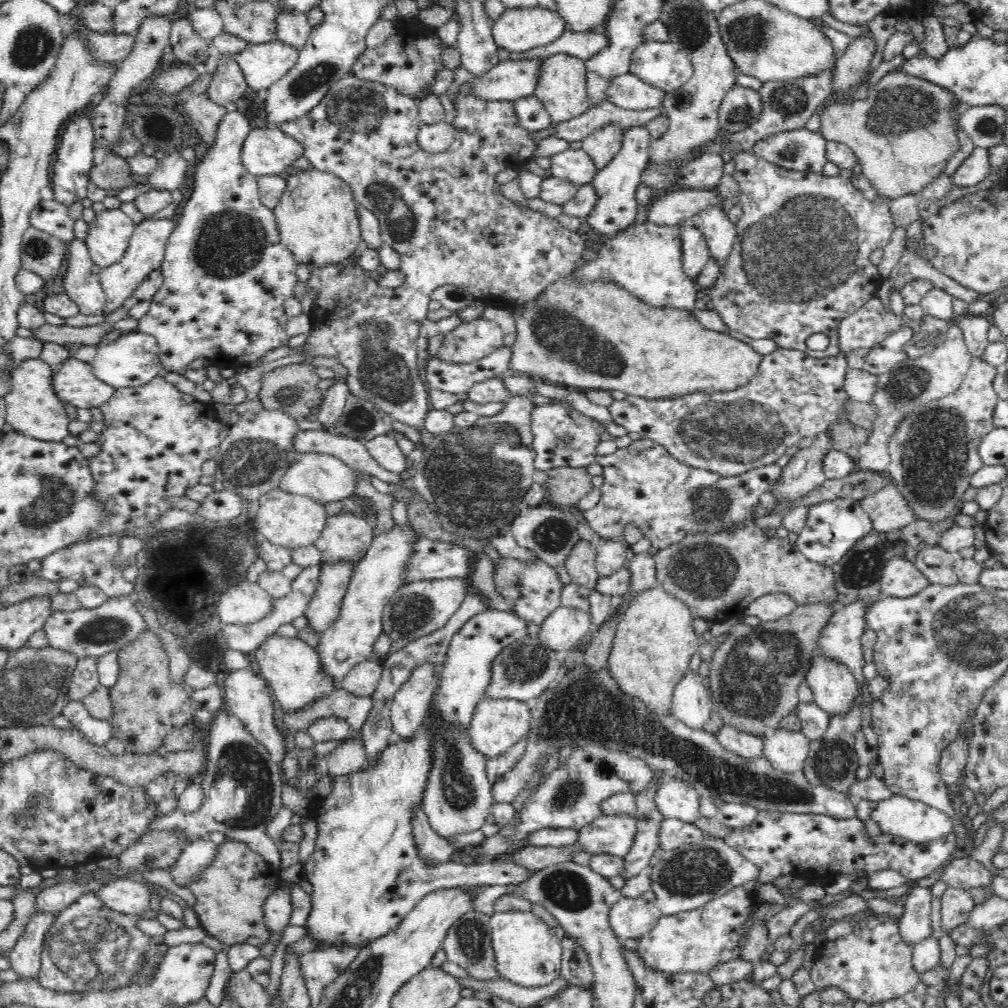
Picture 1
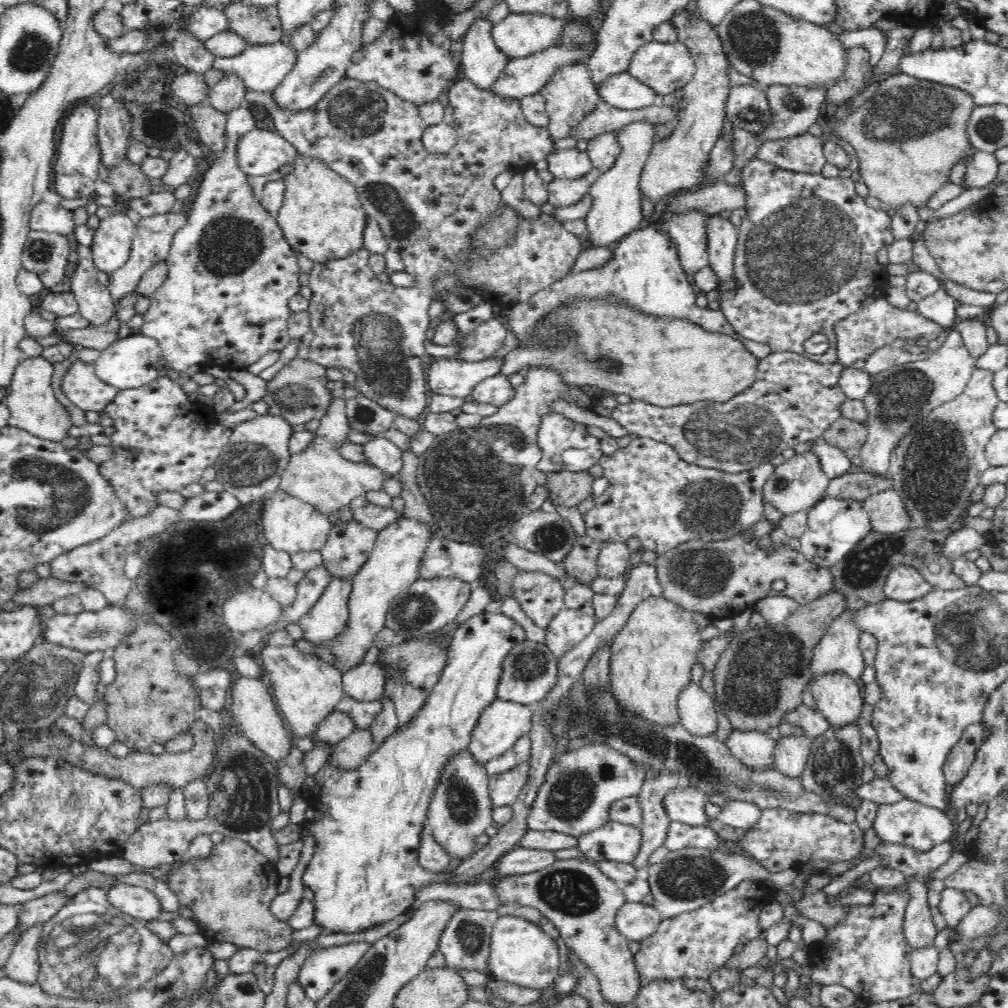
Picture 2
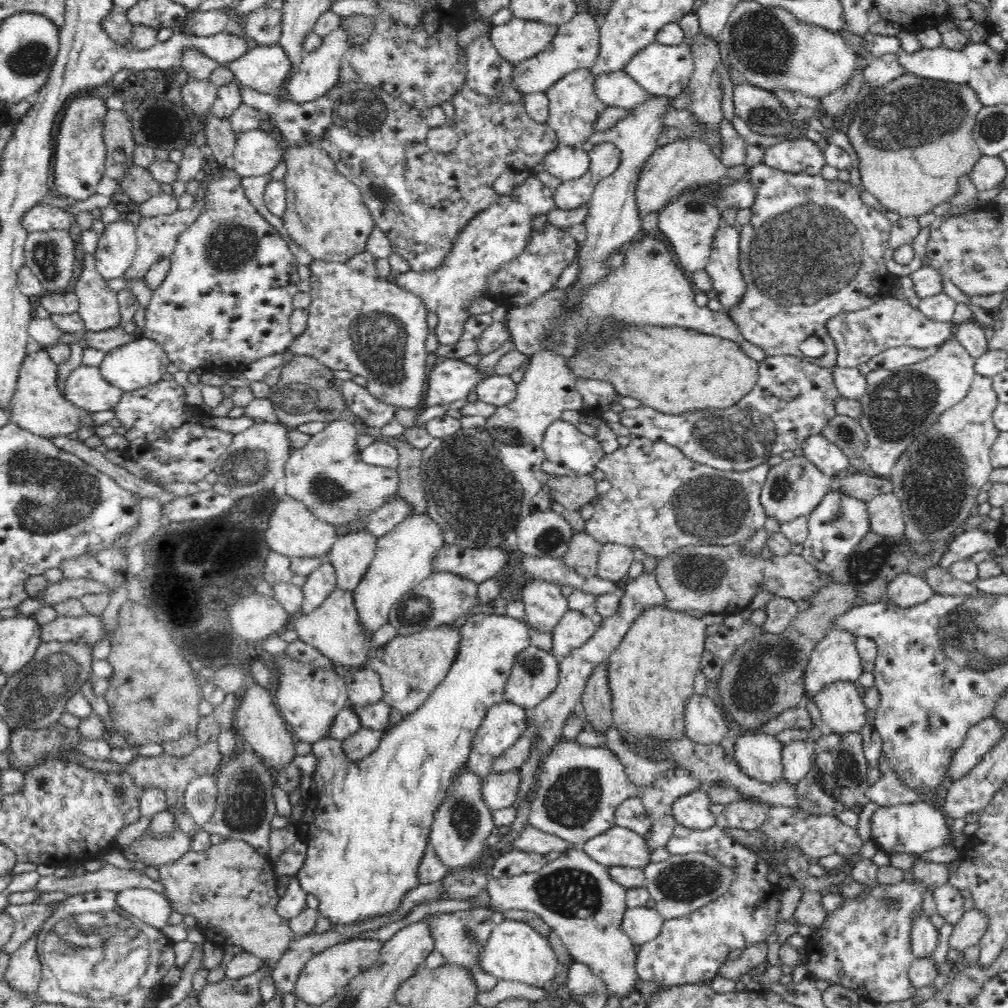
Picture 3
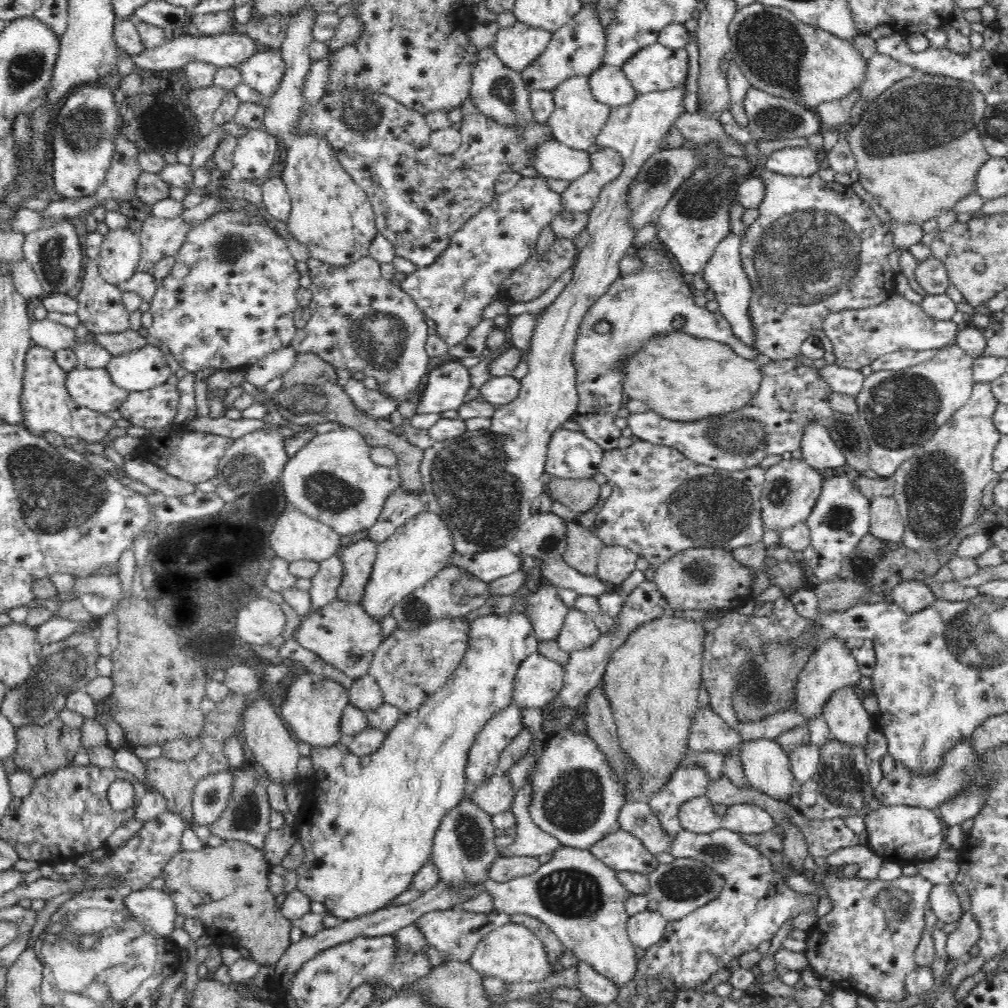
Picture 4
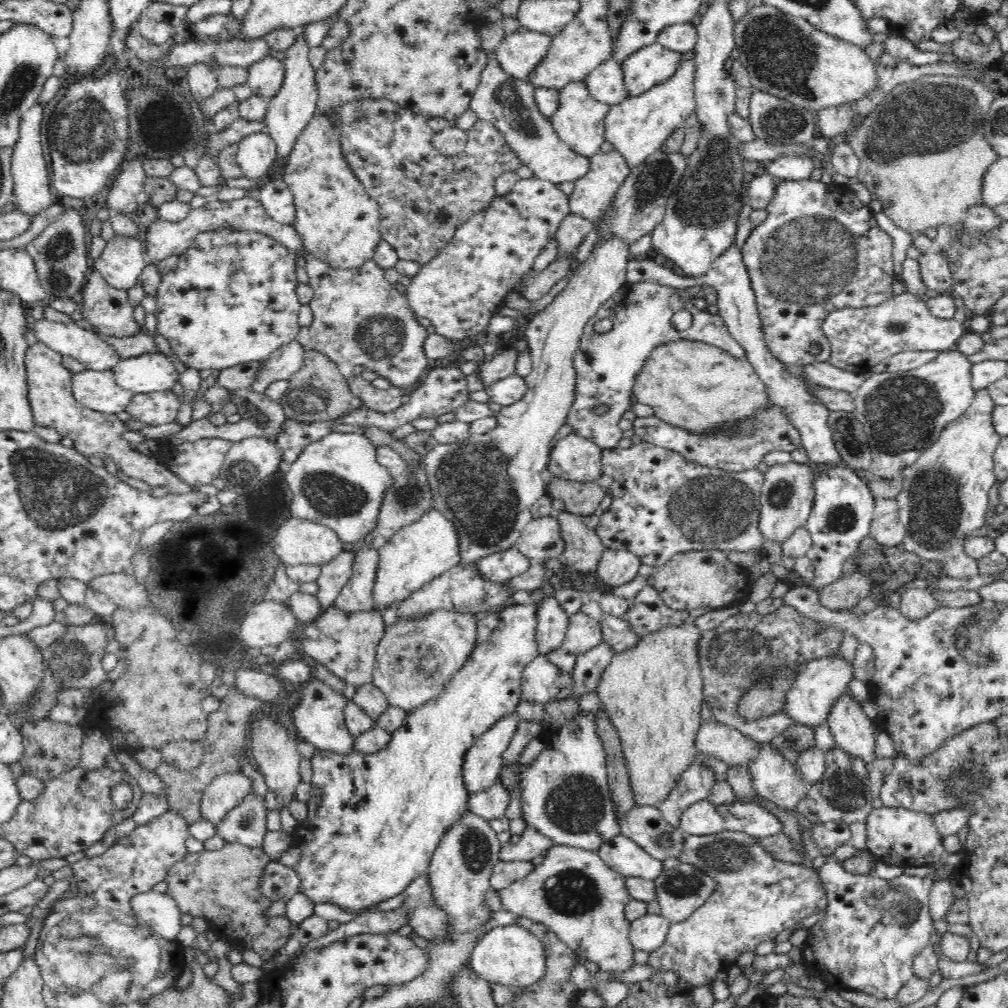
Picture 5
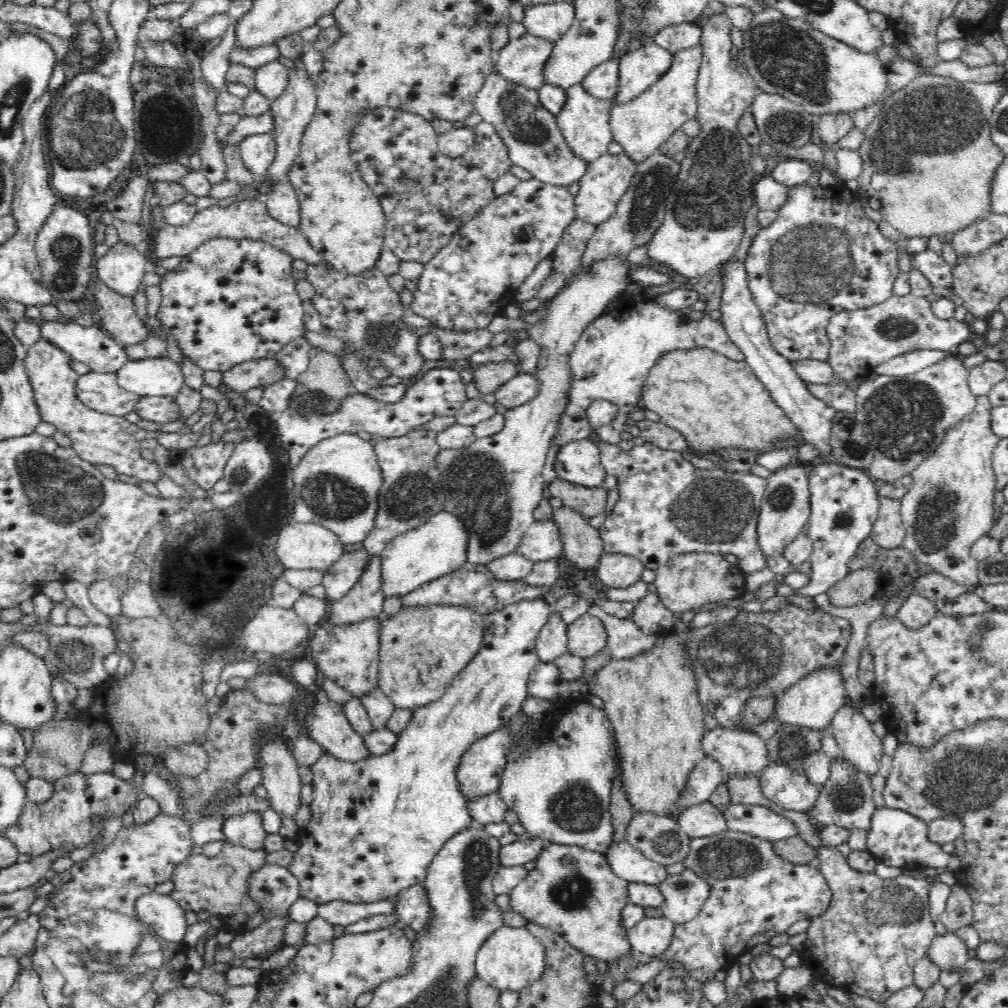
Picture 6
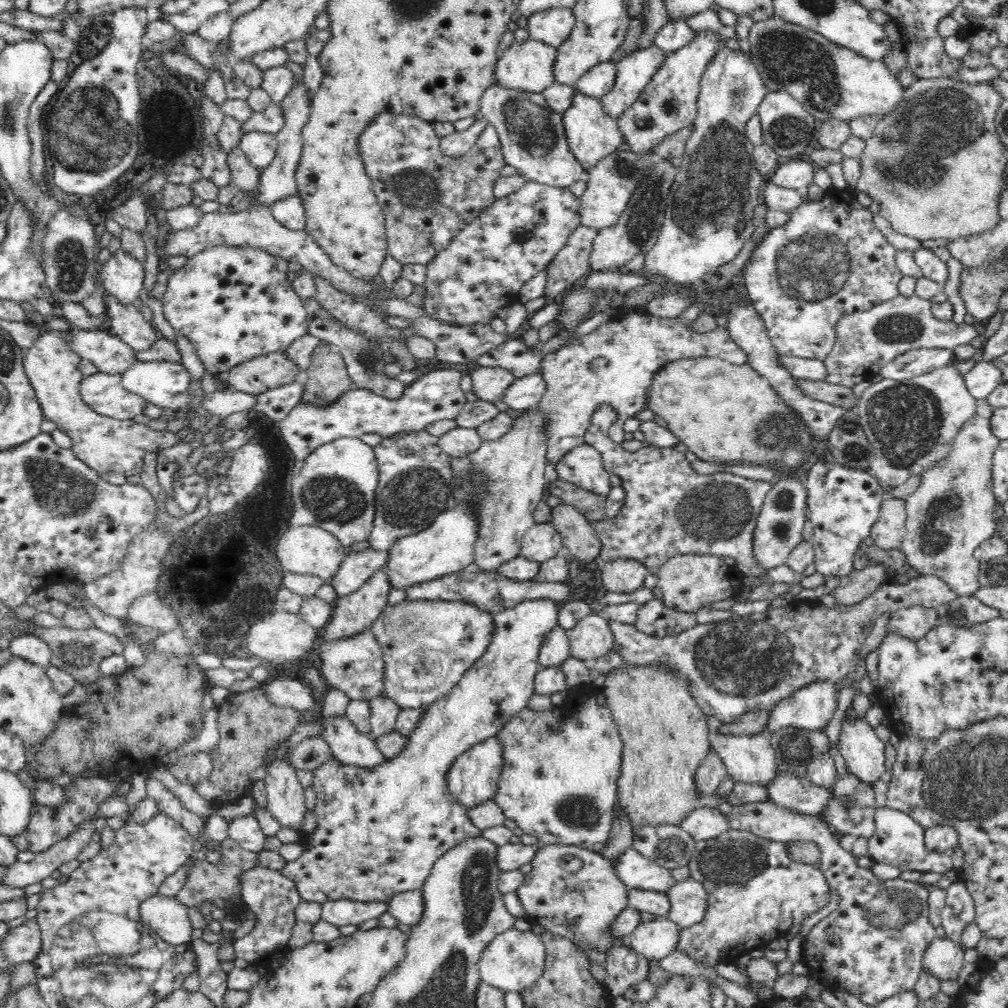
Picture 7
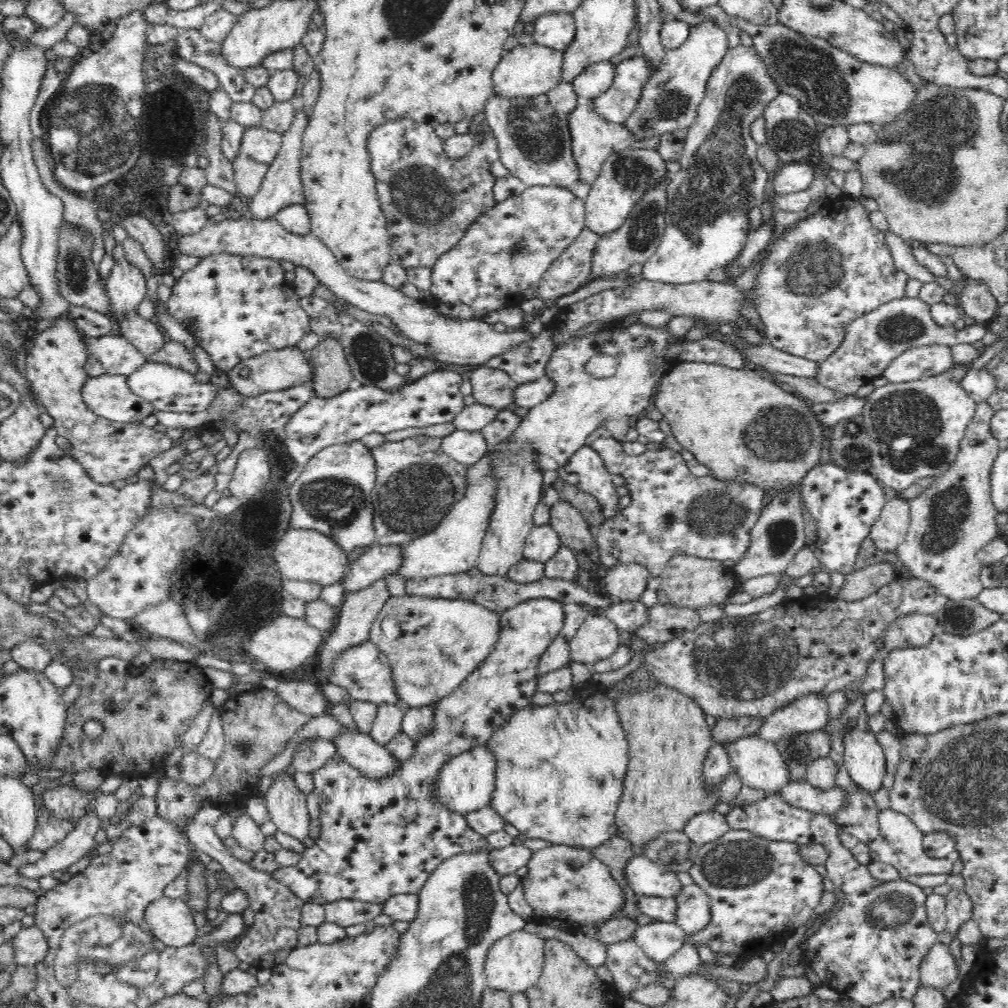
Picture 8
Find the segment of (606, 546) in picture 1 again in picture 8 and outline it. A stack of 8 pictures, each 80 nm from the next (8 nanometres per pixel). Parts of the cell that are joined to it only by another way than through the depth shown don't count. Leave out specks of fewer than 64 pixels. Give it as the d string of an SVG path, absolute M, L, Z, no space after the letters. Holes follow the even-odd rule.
M628 562L608 569L604 580L610 597L618 598L620 601L635 602L646 590L648 578L650 575L645 566Z

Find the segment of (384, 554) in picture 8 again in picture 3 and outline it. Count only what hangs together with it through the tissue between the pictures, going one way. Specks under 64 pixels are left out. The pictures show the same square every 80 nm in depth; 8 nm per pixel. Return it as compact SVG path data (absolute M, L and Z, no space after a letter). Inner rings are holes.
M324 557L322 564L307 576L306 584L302 586L304 603L294 617L310 614L317 610L329 598L337 587L336 569L332 563Z

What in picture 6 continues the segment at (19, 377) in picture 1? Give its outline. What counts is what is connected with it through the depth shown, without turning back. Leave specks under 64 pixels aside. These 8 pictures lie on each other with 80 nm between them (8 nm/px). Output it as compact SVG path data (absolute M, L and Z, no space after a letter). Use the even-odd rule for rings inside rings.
M40 337L40 340L36 342L27 352L27 356L25 359L25 368L27 369L27 374L31 383L31 386L33 387L34 397L36 405L38 406L38 413L40 413L40 419L44 421L47 425L47 427L50 427L51 429L57 430L58 432L63 432L66 434L66 436L69 436L72 440L72 448L76 452L76 455L78 457L82 458L82 460L87 461L88 463L92 464L93 466L98 467L98 465L106 465L110 467L114 467L116 469L117 473L128 475L128 476L137 476L142 481L146 482L153 482L155 483L162 473L160 473L160 467L158 467L157 462L148 462L144 459L142 459L141 453L140 453L140 440L144 440L144 438L156 438L156 440L164 446L164 448L167 448L169 450L175 449L175 448L186 448L192 447L196 444L197 440L202 436L203 431L201 435L198 435L196 433L190 432L189 434L179 434L176 432L163 432L163 431L150 431L140 428L140 426L137 426L135 423L130 423L128 420L124 419L124 417L114 417L114 416L106 416L105 414L102 414L100 412L96 412L94 410L91 410L89 407L86 407L79 399L76 393L76 386L77 381L80 379L80 376L71 368L71 357L64 351L62 351L58 346L55 346L50 340L48 340L48 337Z

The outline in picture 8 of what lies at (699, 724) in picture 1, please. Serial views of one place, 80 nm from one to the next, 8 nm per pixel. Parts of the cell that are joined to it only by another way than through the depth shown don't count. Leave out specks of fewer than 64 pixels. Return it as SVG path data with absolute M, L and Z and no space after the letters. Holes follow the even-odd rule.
M755 735L724 745L728 749L731 771L744 785L774 795L791 782L786 761L775 744Z

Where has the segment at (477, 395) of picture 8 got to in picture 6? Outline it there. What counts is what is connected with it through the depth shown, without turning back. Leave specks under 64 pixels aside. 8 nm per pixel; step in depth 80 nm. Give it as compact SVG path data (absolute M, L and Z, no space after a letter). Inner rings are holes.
M510 361L480 365L473 367L473 371L473 383L481 395L494 395L505 383L518 374L518 368Z

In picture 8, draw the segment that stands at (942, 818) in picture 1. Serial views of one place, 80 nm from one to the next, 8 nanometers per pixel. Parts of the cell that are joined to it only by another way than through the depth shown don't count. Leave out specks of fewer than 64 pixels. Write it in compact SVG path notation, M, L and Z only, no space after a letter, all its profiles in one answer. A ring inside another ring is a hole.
M884 810L878 817L880 835L869 844L871 859L879 861L898 870L902 880L907 880L910 876L924 874L946 874L950 875L954 864L948 858L931 858L925 853L923 848L924 834L910 821L904 814L894 812L894 810Z

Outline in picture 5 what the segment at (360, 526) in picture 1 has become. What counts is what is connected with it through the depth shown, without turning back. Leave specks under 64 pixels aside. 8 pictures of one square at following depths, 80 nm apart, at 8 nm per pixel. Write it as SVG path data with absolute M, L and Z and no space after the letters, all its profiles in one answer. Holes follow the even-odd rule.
M367 546L356 551L354 558L354 574L348 584L342 588L333 605L343 612L375 611L377 603L374 599L374 582L378 570L379 551Z

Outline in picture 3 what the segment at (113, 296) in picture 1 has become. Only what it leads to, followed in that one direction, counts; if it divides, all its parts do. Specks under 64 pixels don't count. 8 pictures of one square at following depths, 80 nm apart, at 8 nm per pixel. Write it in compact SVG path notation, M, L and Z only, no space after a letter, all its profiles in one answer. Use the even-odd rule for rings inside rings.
M198 200L196 205L189 209L178 209L172 214L142 217L136 224L138 245L136 256L122 279L144 278L156 261L170 259L178 236L198 220L202 210L204 201Z

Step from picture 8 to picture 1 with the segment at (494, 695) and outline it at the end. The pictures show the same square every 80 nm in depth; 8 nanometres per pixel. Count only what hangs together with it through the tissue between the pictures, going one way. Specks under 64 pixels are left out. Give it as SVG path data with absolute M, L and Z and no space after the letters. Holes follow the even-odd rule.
M486 610L472 616L452 637L446 660L440 670L439 681L433 690L434 702L429 712L439 714L445 724L451 722L461 730L469 730L476 706L487 698L492 662L504 648L527 634L526 621L516 613ZM426 718L411 737L394 737L375 758L373 765L349 775L329 776L332 778L332 791L316 808L316 816L313 818L318 825L315 850L302 870L302 877L313 886L312 910L306 924L307 937L317 942L320 950L334 946L370 946L376 938L396 930L398 923L414 906L438 888L518 885L534 874L534 871L516 865L506 857L495 862L471 865L447 862L436 867L428 867L424 860L418 859L419 852L413 836L413 811L423 804L428 776L432 770L432 754L432 725Z

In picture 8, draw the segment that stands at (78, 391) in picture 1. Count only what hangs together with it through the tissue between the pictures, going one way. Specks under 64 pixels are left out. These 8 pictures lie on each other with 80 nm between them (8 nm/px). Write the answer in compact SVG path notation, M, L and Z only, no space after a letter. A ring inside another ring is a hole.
M114 374L90 377L81 391L87 408L117 424L148 418L153 414L154 406L134 394L127 379L126 375Z

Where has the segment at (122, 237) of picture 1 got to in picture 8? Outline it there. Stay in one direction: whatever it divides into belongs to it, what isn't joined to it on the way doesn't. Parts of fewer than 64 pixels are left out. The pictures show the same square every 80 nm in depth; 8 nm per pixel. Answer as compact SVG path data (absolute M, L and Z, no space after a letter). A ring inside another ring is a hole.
M125 257L116 262L111 270L105 288L113 308L117 310L113 318L114 324L121 317L132 315L140 302L147 297L147 280L139 268L130 264Z

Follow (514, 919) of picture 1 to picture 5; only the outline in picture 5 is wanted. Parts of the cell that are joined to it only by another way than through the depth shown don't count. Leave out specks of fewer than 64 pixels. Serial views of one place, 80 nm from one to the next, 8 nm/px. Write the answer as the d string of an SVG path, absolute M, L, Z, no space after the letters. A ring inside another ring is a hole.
M518 924L497 926L486 933L470 954L471 969L491 984L509 988L527 987L538 982L546 972L545 949L542 942Z

